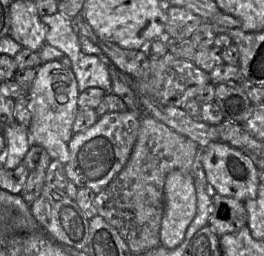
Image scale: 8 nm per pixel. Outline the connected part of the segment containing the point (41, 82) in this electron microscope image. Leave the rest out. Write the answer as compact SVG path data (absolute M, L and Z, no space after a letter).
M50 61L40 65L29 90L29 108L32 113L29 133L33 144L43 147L52 160L65 165L69 161L69 144L74 135L73 123L79 111L77 80L70 68L61 62Z

